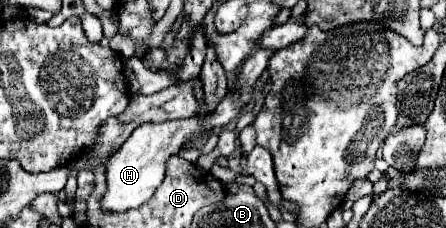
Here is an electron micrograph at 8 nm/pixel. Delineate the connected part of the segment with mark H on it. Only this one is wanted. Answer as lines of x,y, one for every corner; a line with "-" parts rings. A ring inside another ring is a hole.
258,49
254,51
242,65
242,73
238,79
238,85
242,85
244,93
240,97
238,103
234,103
233,95
229,92
218,104
214,113
208,113
204,117
198,117
198,121
184,121
184,119
174,119
174,121
162,121
162,123
142,123
134,129
134,133
130,135
128,141
124,141
124,145
112,155
112,159
106,165
106,181
108,181
108,189
102,197
102,205
106,211
128,211
128,209
136,209
140,207
154,191
156,187
162,183
164,179
164,169
166,169
166,161
170,155
178,153
178,149
190,139
190,135
208,135
212,129
216,127
226,127
240,111
242,105
246,105
250,101
250,91
254,87
254,83
258,81
258,77
262,75
262,71
268,67
270,57
274,55
274,49

